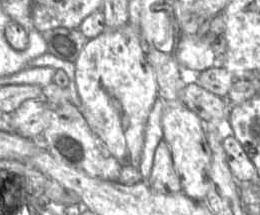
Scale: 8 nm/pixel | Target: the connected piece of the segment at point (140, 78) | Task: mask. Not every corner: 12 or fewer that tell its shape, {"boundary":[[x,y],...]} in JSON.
{"boundary":[[127,23],[75,63],[81,114],[121,166],[140,166],[158,98]]}

